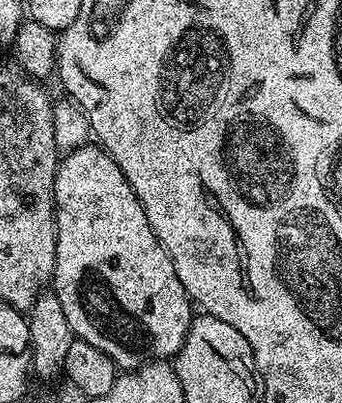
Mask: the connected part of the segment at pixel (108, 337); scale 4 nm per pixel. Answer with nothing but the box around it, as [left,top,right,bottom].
[53,144,193,371]

